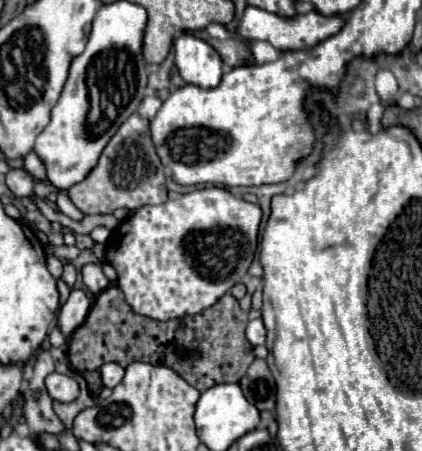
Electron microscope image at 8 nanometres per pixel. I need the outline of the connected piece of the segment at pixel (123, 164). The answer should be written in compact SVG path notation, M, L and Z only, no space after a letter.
M133 113L119 127L115 137L111 137L87 181L81 181L69 189L69 197L85 215L113 213L119 207L139 209L143 205L163 203L167 199L165 169L153 149L153 141L147 133L147 121Z

